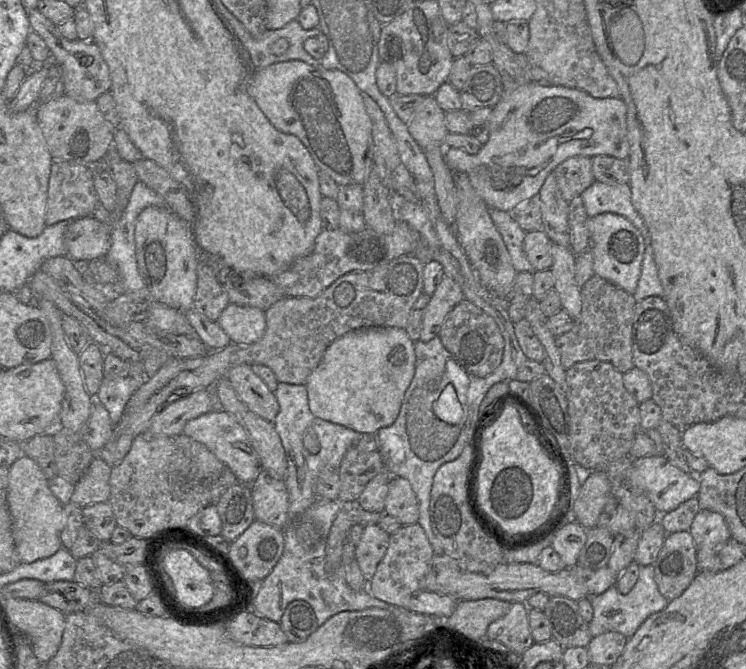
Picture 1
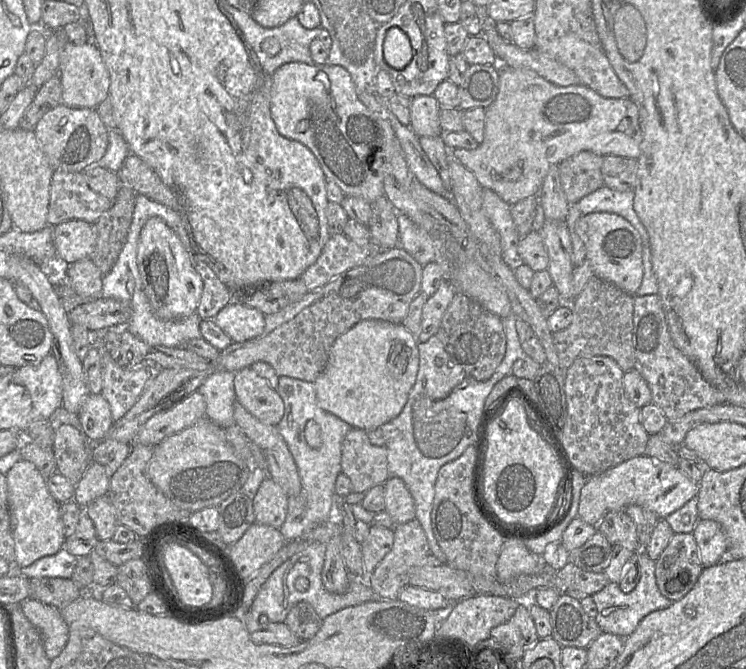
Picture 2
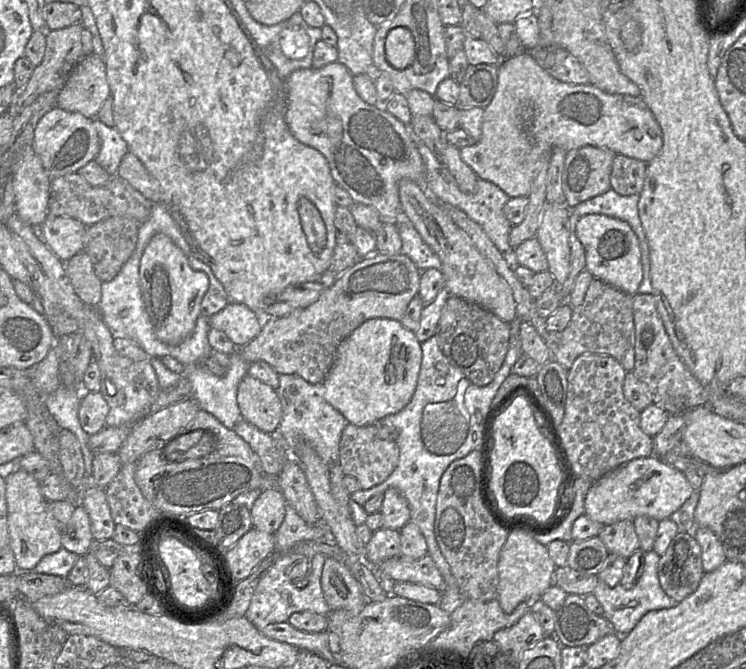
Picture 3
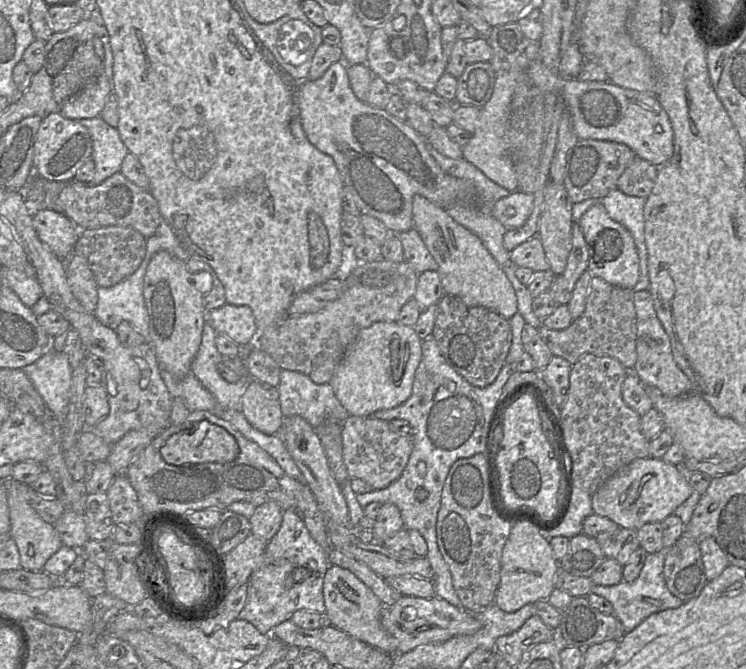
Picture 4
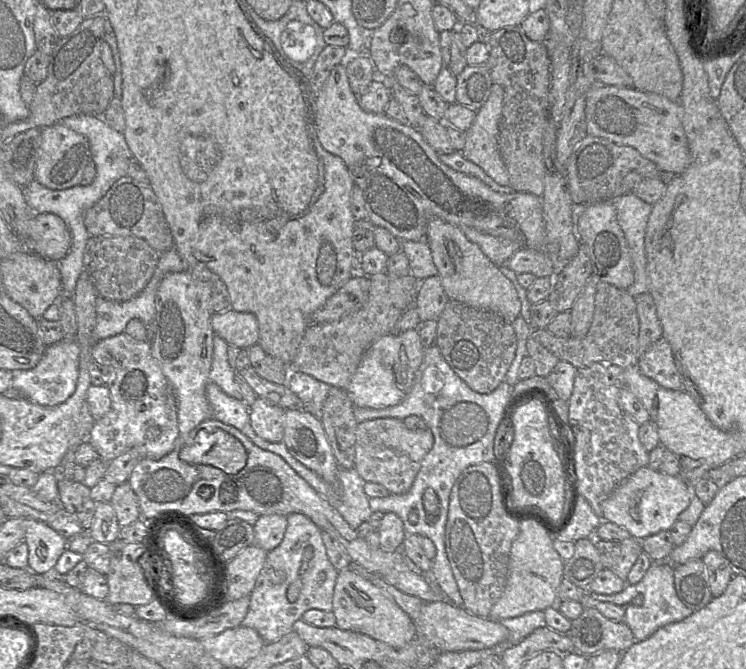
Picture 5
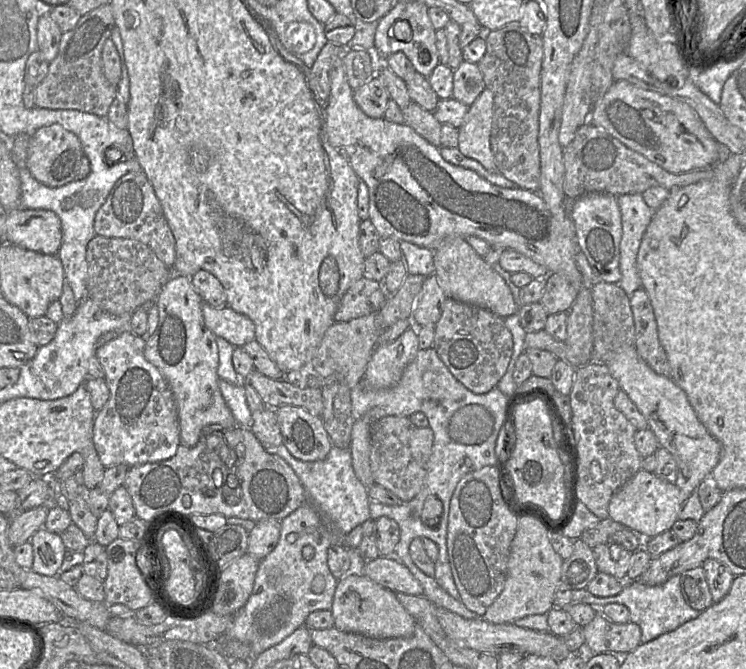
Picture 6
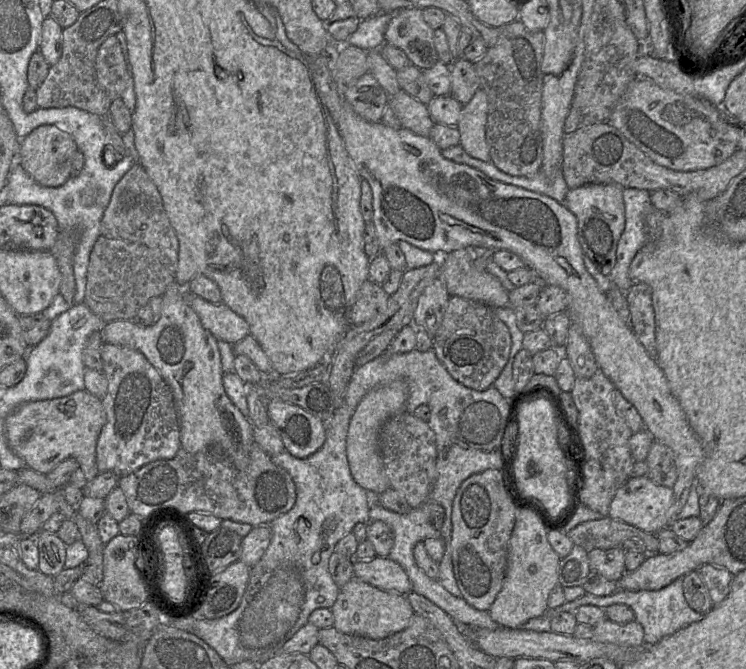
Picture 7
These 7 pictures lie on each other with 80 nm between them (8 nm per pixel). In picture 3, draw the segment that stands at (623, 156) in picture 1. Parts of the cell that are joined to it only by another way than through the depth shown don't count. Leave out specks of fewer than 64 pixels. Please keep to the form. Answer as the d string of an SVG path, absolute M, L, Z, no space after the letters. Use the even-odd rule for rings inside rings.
M523 52L512 58L501 59L498 64L497 73L497 89L491 102L484 108L481 124L481 137L472 146L466 146L459 149L462 160L472 169L477 178L489 181L501 190L503 190L510 198L527 196L532 187L532 182L539 170L539 161L551 154L554 147L559 147L566 152L577 149L586 145L604 148L627 157L635 158L646 163L650 162L658 155L663 145L663 137L660 125L656 121L653 113L640 96L630 96L626 94L608 94L599 88L588 84L569 84L561 82L552 77L544 70L533 58L530 52Z

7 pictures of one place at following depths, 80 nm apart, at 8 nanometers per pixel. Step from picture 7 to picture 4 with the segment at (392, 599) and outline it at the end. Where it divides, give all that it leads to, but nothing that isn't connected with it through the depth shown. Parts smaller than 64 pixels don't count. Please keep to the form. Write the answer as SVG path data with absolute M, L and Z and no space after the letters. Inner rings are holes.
M330 565L323 582L325 613L331 625L340 631L386 653L397 653L398 641L381 624L384 604L351 571L338 565Z

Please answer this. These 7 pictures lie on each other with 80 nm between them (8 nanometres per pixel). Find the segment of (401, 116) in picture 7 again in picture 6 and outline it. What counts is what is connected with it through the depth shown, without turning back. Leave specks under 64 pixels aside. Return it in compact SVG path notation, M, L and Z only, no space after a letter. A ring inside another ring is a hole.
M411 101L407 107L402 109L402 114L405 124L410 126L430 144L441 148L442 124L434 117L432 112Z

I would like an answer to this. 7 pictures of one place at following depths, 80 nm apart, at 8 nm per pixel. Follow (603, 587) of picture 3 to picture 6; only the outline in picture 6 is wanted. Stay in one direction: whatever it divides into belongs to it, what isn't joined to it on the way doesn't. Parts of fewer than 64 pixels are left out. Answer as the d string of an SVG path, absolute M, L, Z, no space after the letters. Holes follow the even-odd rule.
M680 575L669 578L665 583L648 586L640 581L625 581L622 591L615 596L596 597L589 595L581 601L601 609L611 603L625 605L630 612L630 622L636 623L641 629L641 643L647 643L658 636L673 631L682 624L697 618L701 611L691 608L684 600L680 587Z

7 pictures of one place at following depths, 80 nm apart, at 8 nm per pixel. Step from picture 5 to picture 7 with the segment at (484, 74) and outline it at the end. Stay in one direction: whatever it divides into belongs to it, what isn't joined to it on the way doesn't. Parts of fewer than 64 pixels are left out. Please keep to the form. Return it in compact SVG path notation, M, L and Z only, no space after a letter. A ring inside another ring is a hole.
M461 57L450 65L450 95L462 105L467 104L480 89L474 63Z

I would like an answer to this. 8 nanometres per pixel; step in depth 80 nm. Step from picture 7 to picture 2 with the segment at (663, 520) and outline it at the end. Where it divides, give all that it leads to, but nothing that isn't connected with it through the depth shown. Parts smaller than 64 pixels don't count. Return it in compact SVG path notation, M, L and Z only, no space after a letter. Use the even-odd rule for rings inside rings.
M645 454L639 455L590 477L581 490L577 517L597 526L607 513L624 511L629 505L639 505L655 512L659 519L665 519L698 496L698 486L699 483L681 472L678 466Z

